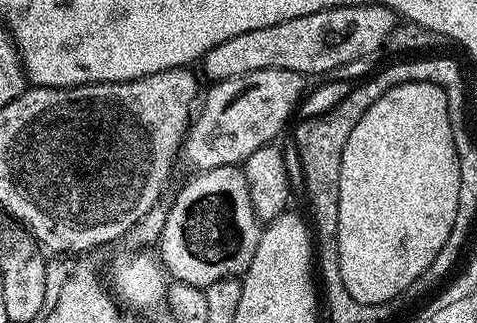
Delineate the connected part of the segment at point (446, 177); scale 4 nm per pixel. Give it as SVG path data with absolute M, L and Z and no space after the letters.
M406 82L386 90L381 100L357 120L349 140L345 140L345 152L341 152L339 271L353 300L366 306L394 303L398 294L430 271L437 252L453 232L459 189L461 168L446 90L436 82Z

